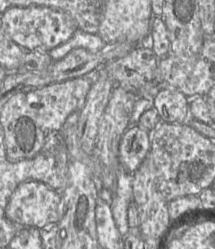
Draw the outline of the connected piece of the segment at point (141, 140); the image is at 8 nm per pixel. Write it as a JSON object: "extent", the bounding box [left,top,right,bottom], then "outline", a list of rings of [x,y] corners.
{"extent":[119,125,150,173],"outline":[[[133,125],[123,133],[119,143],[119,161],[124,169],[134,173],[147,157],[150,149],[150,131]]]}

